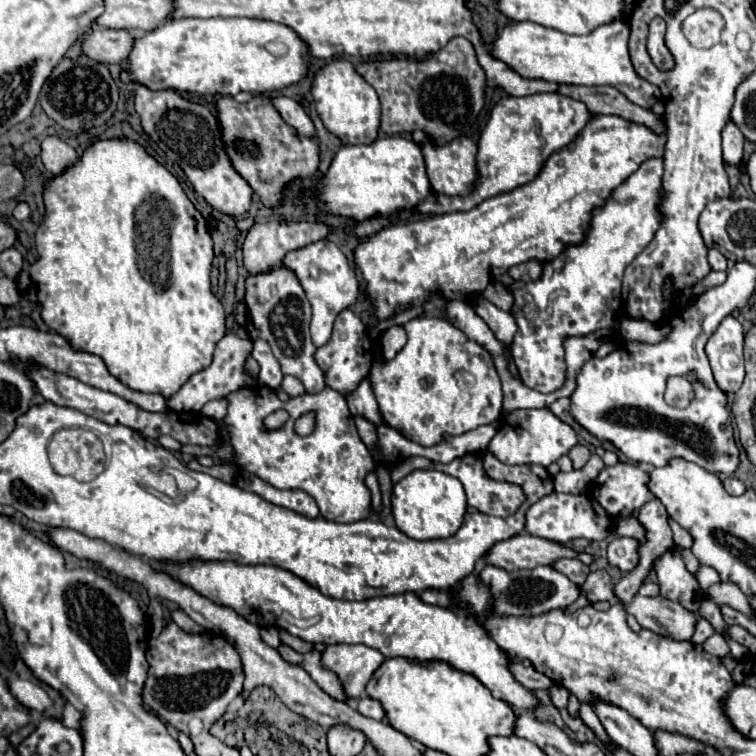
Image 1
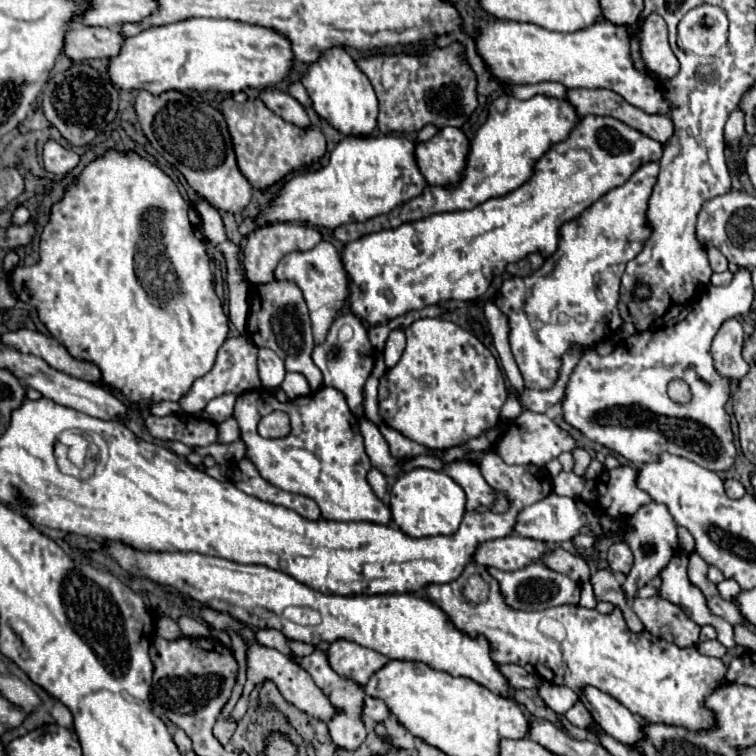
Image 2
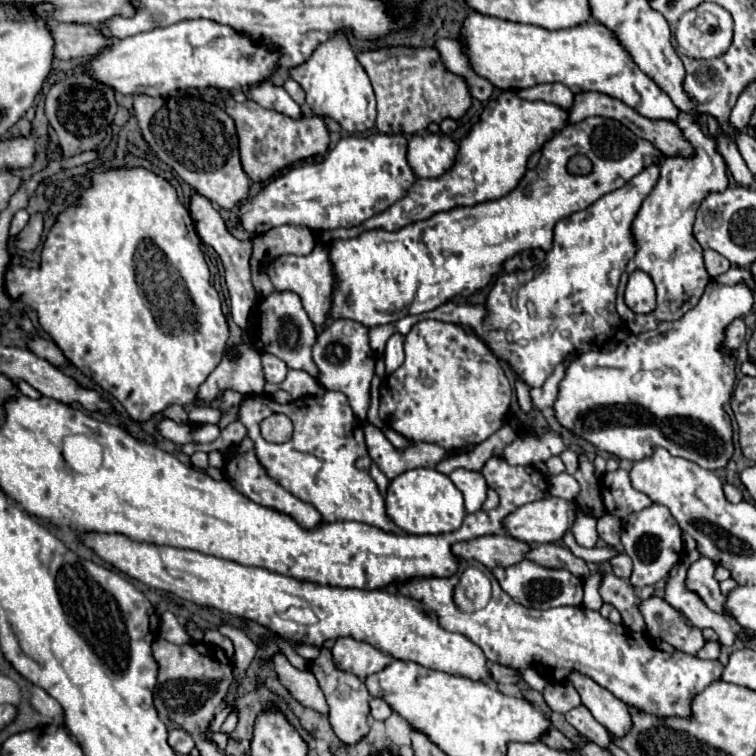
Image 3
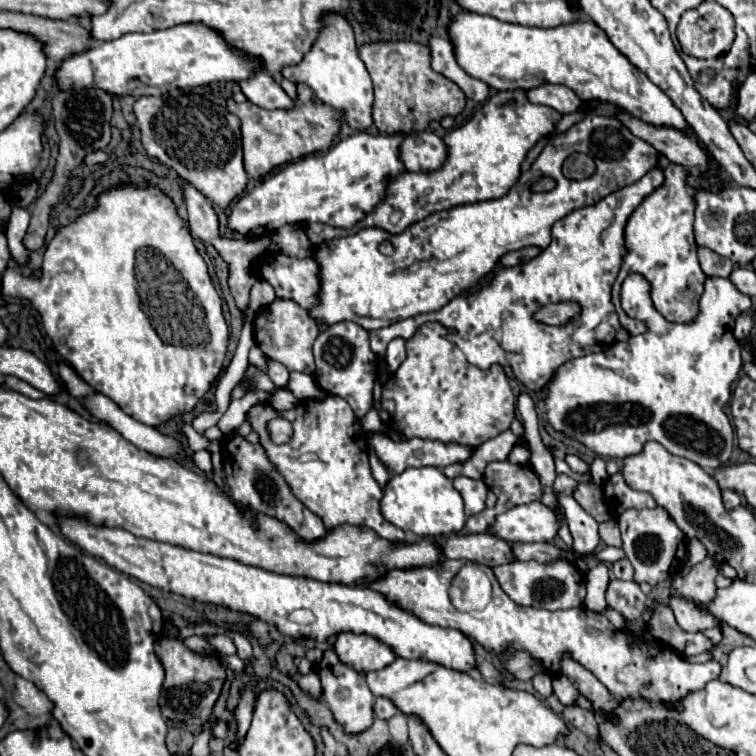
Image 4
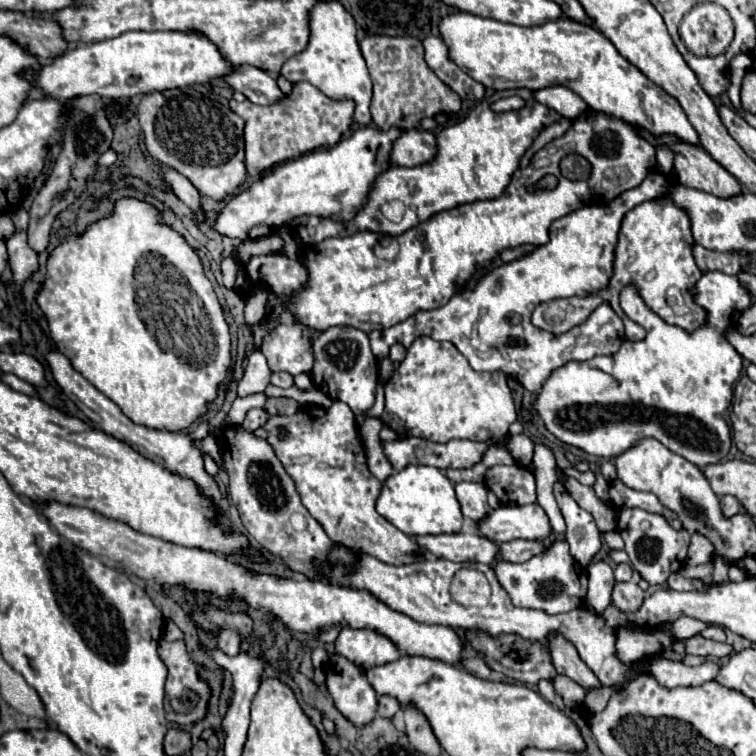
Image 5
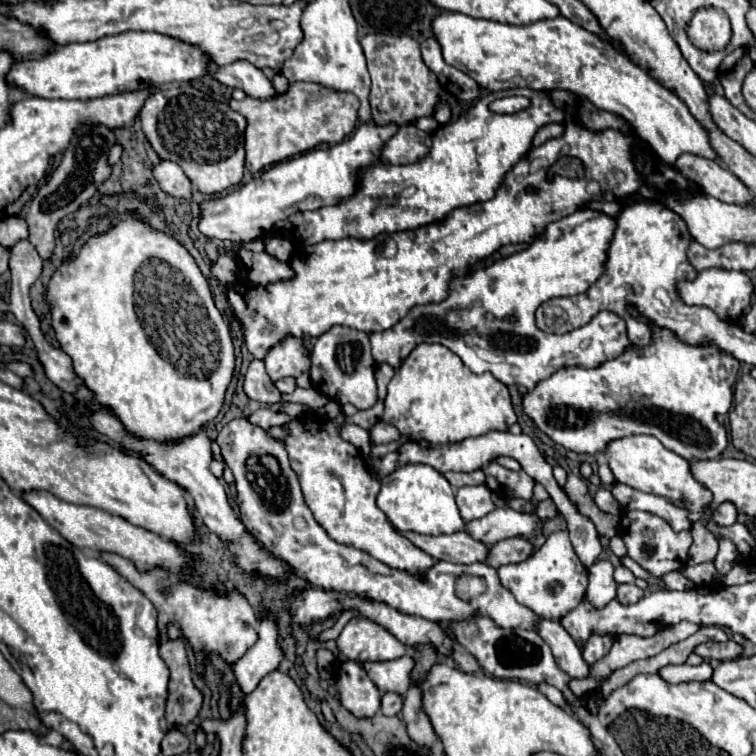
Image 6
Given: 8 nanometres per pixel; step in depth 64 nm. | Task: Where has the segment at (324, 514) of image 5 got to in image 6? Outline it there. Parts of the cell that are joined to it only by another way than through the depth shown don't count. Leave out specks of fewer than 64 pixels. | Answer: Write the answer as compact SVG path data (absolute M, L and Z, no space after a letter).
M340 406L338 416L334 418L320 418L318 412L304 412L300 418L294 418L282 426L286 436L280 442L288 452L290 468L300 480L306 506L332 540L364 550L390 568L420 576L434 564L434 560L424 550L416 548L406 536L402 536L376 506L380 482L374 474L370 474L368 466L364 466L364 454L340 436L340 428L344 424L346 414Z

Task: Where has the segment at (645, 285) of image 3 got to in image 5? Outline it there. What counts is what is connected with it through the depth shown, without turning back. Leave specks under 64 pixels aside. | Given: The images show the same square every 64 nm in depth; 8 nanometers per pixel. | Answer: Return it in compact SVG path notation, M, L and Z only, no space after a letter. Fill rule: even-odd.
M706 272L698 280L698 284L692 288L696 304L706 310L708 318L704 324L694 330L686 332L678 326L666 324L658 314L654 314L646 302L642 300L638 288L634 284L626 284L620 292L620 306L626 312L626 316L634 322L640 322L646 328L646 338L642 342L634 344L634 350L618 350L610 356L594 356L592 360L572 360L558 370L552 372L552 376L546 380L544 388L540 390L534 410L544 420L544 426L562 442L572 444L576 448L586 450L588 454L594 454L598 458L616 458L628 448L636 446L642 438L656 438L662 442L668 450L674 454L686 458L688 462L696 464L698 468L704 468L708 464L716 464L724 460L730 452L730 426L722 418L722 412L730 406L732 400L732 384L740 376L742 370L742 358L734 350L734 346L726 340L726 332L730 324L734 326L740 314L752 304L748 292L740 288L740 282L736 276L724 276L722 272ZM678 418L692 418L696 422L670 422Z

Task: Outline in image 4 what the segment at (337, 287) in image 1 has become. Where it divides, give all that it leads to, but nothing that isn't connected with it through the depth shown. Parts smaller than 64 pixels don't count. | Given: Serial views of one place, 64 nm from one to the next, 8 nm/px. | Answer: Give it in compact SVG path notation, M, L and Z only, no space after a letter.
M272 252L266 260L260 260L254 270L274 286L278 298L292 298L306 310L316 306L322 284L320 266L314 256L292 258L282 252Z

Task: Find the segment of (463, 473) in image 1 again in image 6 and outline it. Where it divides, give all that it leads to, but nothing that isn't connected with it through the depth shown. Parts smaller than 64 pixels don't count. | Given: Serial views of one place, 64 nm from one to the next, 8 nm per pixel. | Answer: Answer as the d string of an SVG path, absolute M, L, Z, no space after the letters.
M486 484L458 488L456 504L458 504L460 514L466 522L468 520L478 520L478 518L486 516L488 512L492 512L496 508L490 500L490 490L486 488Z

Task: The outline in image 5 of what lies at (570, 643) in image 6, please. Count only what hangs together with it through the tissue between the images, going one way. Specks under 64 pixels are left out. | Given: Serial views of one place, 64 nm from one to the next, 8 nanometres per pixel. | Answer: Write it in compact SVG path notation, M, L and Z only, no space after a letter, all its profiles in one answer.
M552 636L550 654L552 654L552 662L554 662L554 668L556 668L558 674L564 674L564 676L572 678L574 682L578 682L586 690L600 688L598 678L580 660L576 648L572 648L572 644L568 644L568 640L564 640L562 636Z

